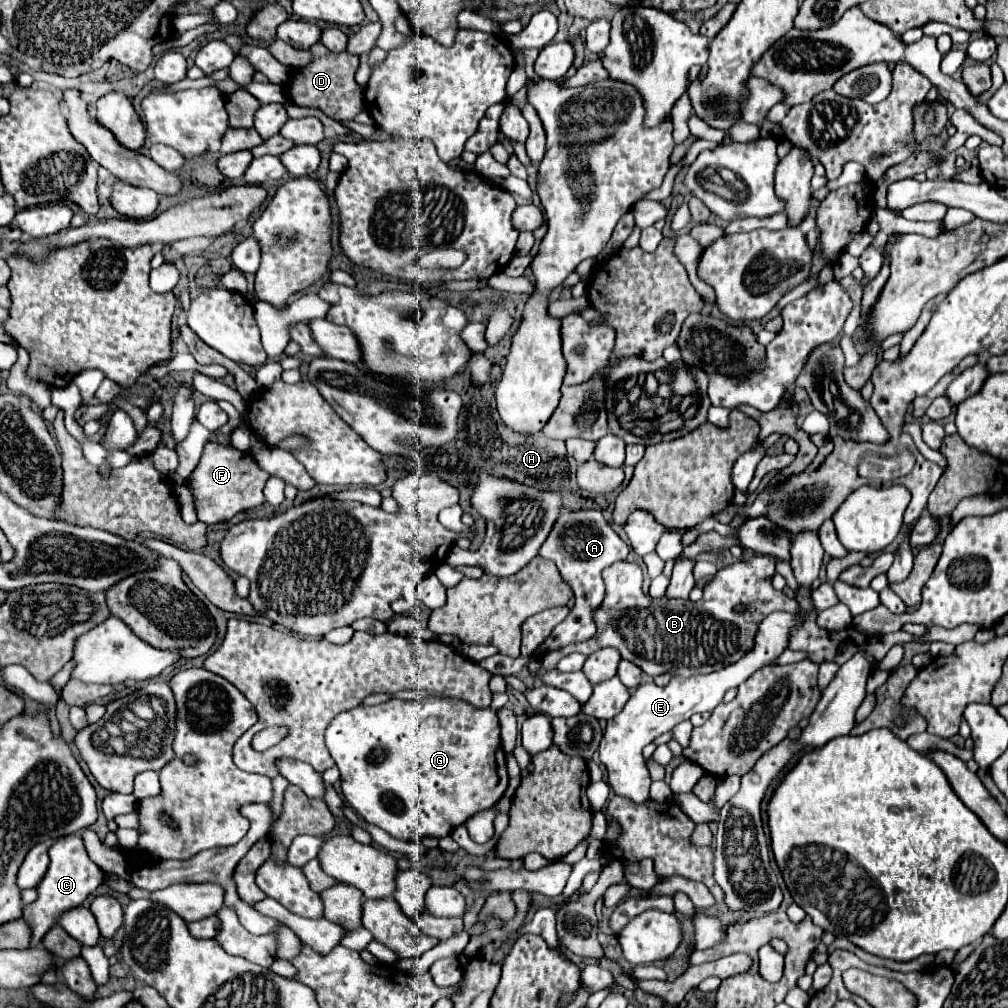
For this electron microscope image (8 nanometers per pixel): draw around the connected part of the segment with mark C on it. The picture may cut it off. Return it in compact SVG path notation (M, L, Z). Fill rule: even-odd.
M68 835L68 837L58 839L48 849L48 855L50 855L50 867L36 887L38 899L34 903L22 907L22 919L28 923L28 927L32 931L30 947L38 947L42 937L50 931L50 927L56 925L58 919L66 911L70 911L74 907L80 907L84 903L84 899L104 881L102 869L88 857L80 835Z

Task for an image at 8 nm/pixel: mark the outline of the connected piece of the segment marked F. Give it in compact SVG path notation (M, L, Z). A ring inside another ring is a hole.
M214 441L205 445L199 464L191 473L190 487L196 499L196 515L202 523L220 523L230 521L236 513L258 507L264 503L264 485L268 481L268 473L262 471L250 453L242 453L238 449L222 447Z

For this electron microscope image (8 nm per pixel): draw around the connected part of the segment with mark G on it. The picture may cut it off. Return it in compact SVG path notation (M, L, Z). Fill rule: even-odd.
M390 699L380 705L358 705L336 715L326 729L326 747L342 773L344 799L368 821L402 841L444 837L474 813L494 805L508 787L506 755L500 743L498 717L458 699Z

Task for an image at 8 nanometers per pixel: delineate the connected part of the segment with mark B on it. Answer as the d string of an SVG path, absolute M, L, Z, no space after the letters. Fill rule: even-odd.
M762 555L752 557L746 563L732 563L726 569L720 569L716 577L704 587L704 597L698 603L646 597L642 593L640 565L628 561L614 563L602 573L606 583L606 597L596 617L598 633L590 641L568 645L556 653L542 657L542 667L538 673L556 669L558 663L548 663L548 657L558 661L560 657L574 651L592 655L602 647L616 647L622 659L636 663L650 677L662 673L690 677L722 669L738 661L738 657L750 649L754 643L754 633L766 615L772 611L798 611L798 603L794 599L772 587L770 579L774 575L774 563L774 559ZM738 603L746 603L748 609L744 615L732 611L732 607Z

